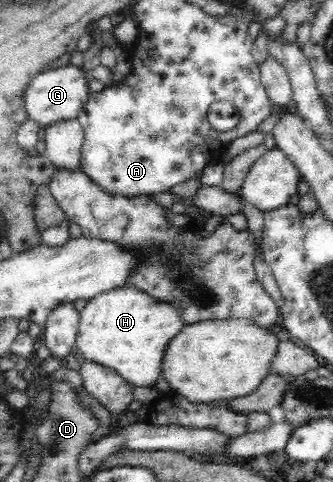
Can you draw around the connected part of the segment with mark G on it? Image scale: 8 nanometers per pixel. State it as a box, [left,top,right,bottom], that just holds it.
[24,63,88,129]

